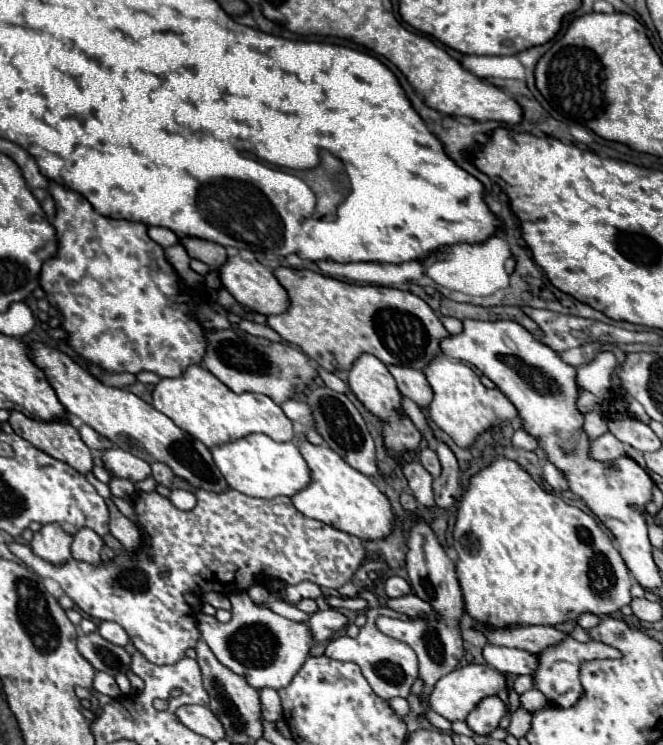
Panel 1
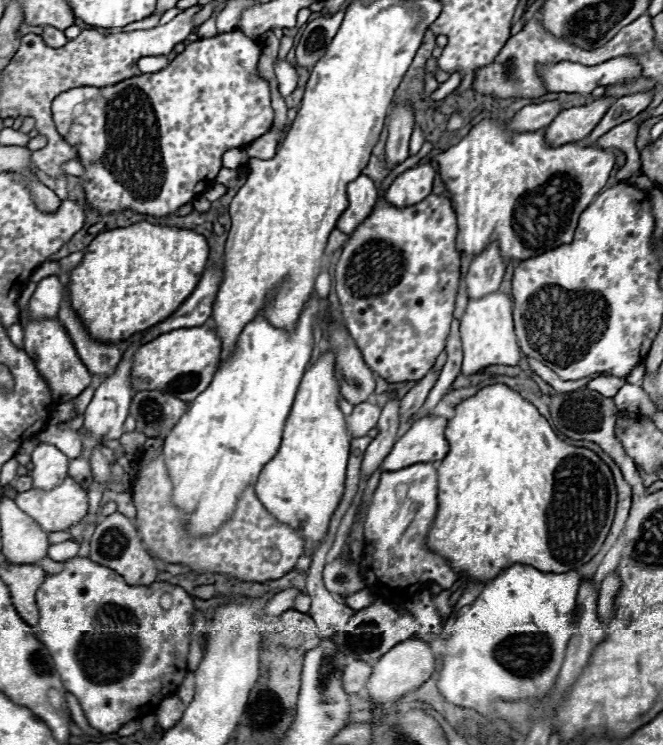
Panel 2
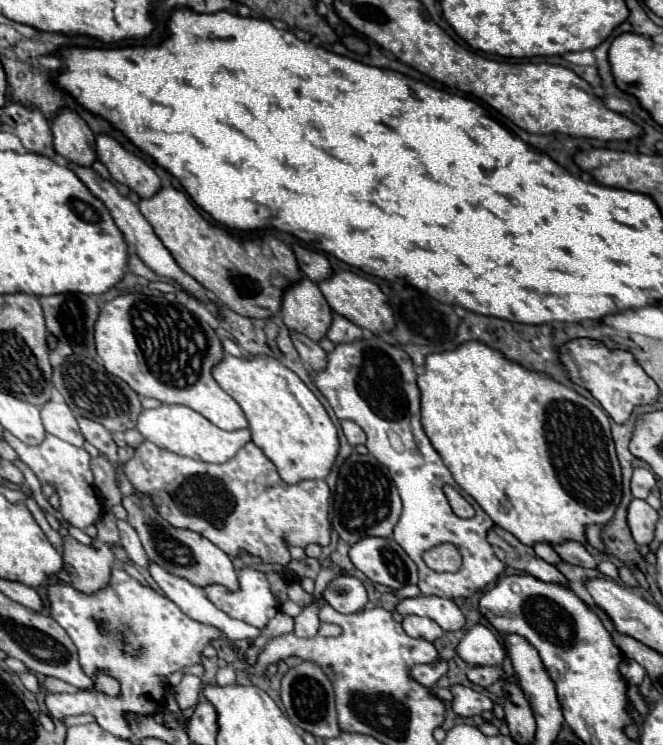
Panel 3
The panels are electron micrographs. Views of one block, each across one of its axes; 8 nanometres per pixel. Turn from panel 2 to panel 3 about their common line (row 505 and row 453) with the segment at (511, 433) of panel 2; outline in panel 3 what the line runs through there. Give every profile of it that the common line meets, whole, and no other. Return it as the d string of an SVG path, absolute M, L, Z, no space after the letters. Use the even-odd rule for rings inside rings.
M464 342L456 350L430 354L426 358L426 370L418 376L418 386L420 386L420 394L422 394L422 426L432 442L432 446L436 448L436 452L440 454L440 458L448 466L448 470L452 472L452 478L464 492L468 492L482 506L482 510L494 520L494 524L498 524L500 528L514 534L522 544L526 544L526 546L534 546L538 542L562 544L566 540L586 544L588 542L586 528L590 524L606 526L614 518L614 512L622 498L622 474L620 474L620 464L616 458L614 442L610 436L610 418L598 404L580 396L578 392L550 380L548 376L528 372L520 364L508 362L500 352L488 348L482 342Z

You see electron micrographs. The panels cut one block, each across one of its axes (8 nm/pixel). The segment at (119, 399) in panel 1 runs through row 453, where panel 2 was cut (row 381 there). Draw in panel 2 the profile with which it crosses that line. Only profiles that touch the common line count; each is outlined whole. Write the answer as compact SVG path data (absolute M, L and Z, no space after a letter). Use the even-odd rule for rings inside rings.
M206 324L198 328L178 328L160 334L158 338L142 344L134 352L130 384L134 386L134 392L162 390L166 394L182 398L184 402L192 402L212 382L220 356L220 346L220 338Z

